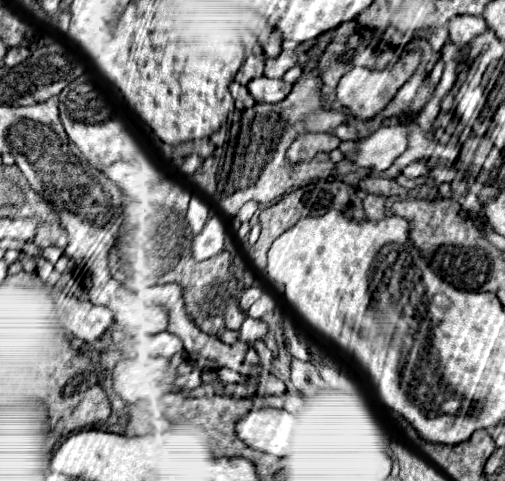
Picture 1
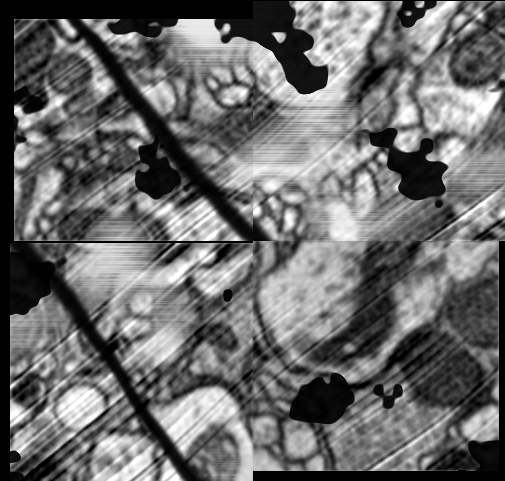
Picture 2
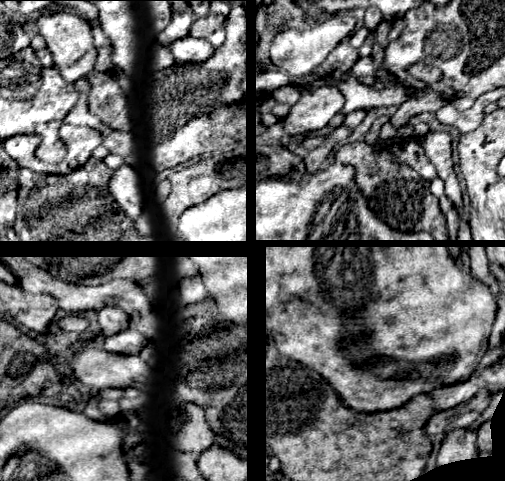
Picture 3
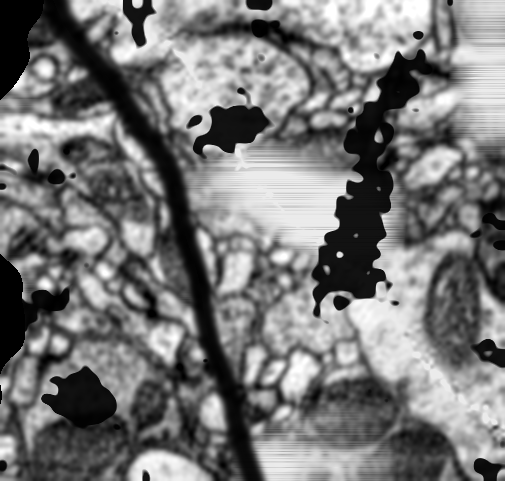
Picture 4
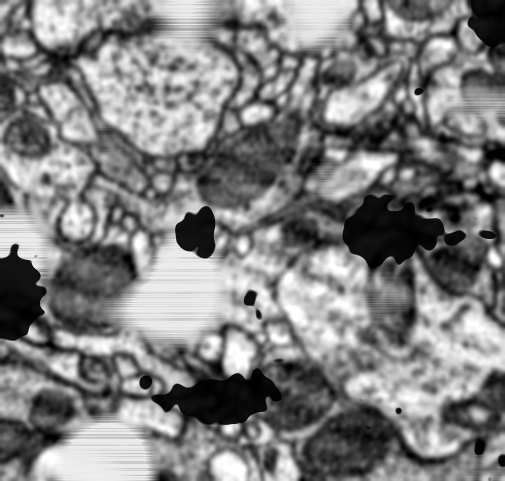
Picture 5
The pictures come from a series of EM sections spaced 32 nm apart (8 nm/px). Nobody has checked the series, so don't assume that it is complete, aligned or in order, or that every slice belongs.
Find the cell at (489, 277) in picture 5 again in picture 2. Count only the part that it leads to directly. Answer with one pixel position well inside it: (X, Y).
(92, 218)

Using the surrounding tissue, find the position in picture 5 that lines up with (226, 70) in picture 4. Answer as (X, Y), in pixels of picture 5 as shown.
(155, 68)

